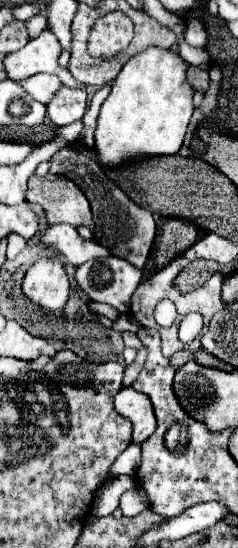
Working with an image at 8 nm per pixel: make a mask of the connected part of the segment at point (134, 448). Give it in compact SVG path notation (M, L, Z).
M133 442L133 444L129 444L129 446L117 456L117 460L113 462L113 466L111 466L111 470L109 470L109 474L107 474L105 480L113 480L113 478L117 478L117 476L121 476L121 474L135 476L139 464L141 464L141 444L135 444L135 442Z

